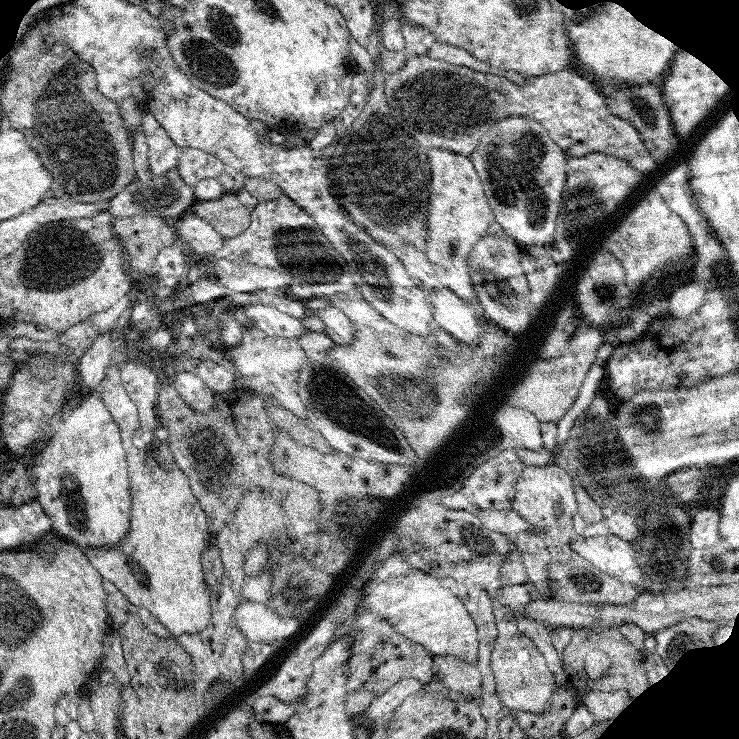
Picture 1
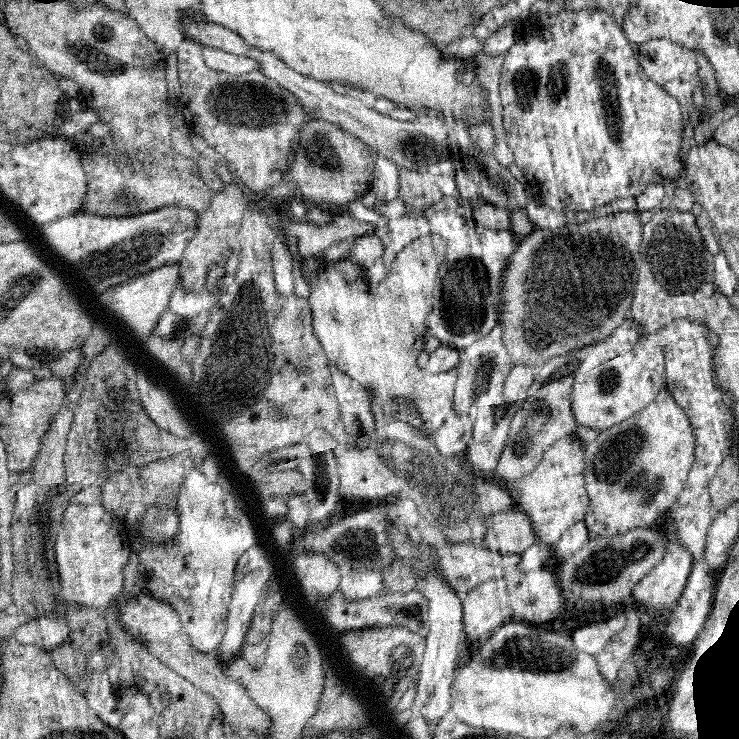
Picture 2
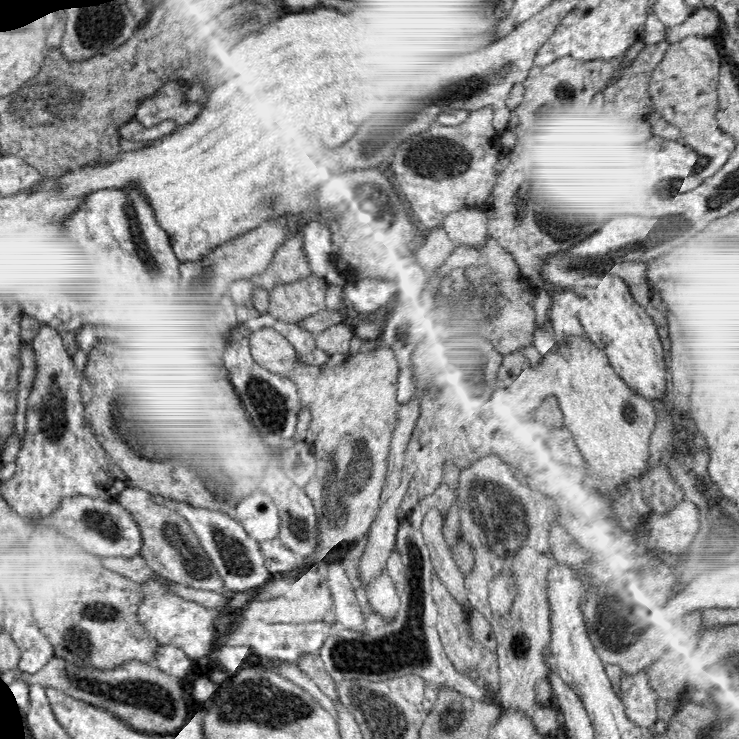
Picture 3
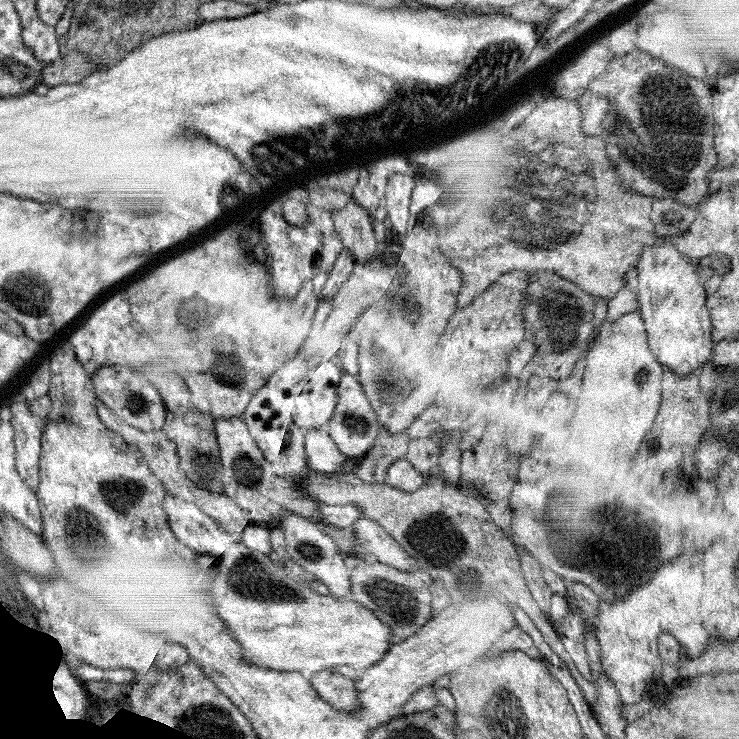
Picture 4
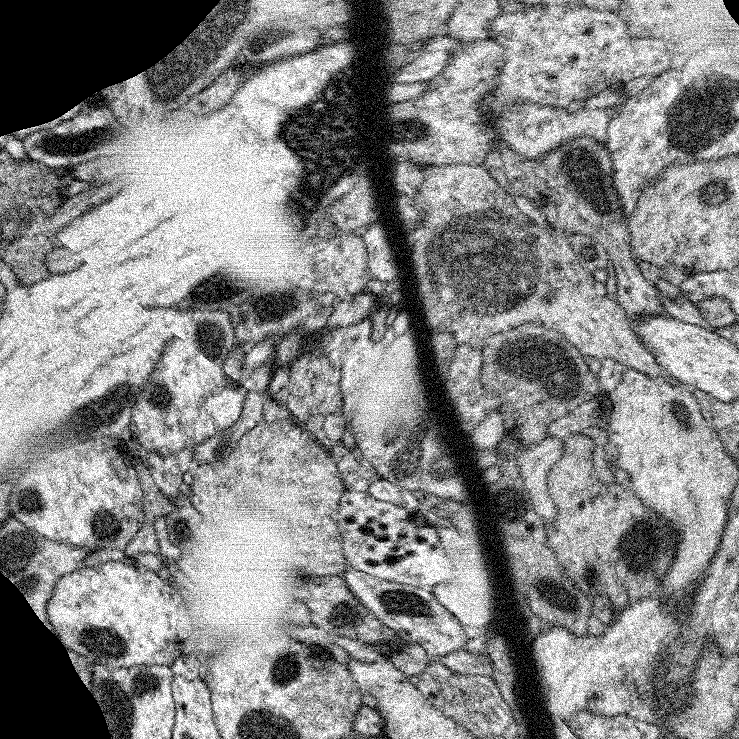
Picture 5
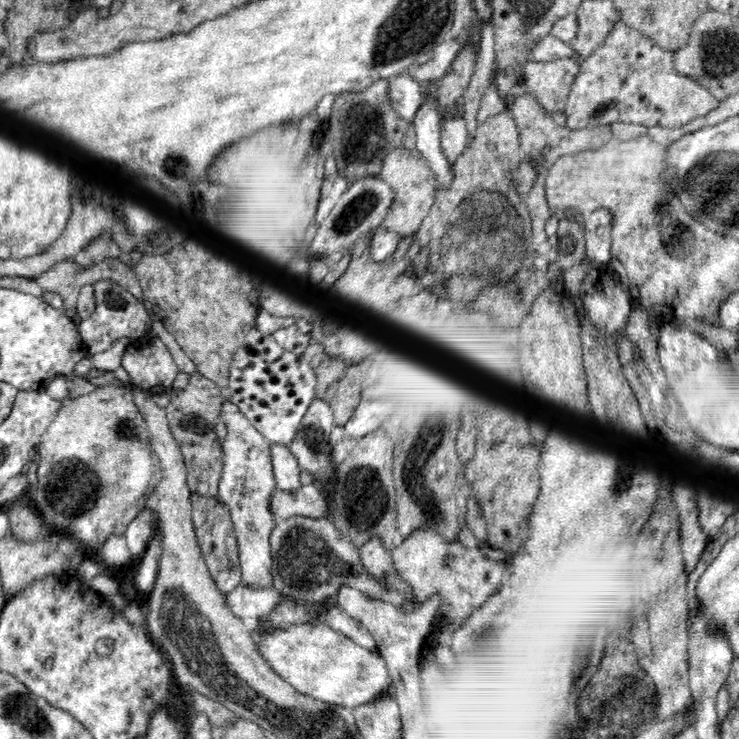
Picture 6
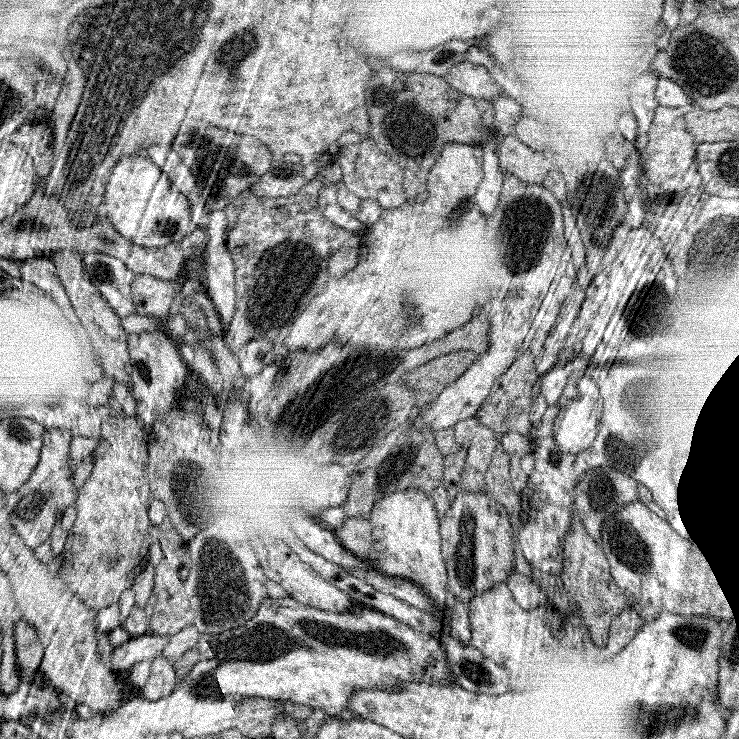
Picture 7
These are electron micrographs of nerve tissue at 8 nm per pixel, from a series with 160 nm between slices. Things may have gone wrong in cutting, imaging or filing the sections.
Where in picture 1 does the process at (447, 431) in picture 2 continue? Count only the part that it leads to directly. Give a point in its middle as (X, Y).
(455, 317)

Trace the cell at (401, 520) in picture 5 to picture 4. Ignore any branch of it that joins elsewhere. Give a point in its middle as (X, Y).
(277, 416)

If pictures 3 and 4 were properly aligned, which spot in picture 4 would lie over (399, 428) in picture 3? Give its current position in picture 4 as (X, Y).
(433, 309)

